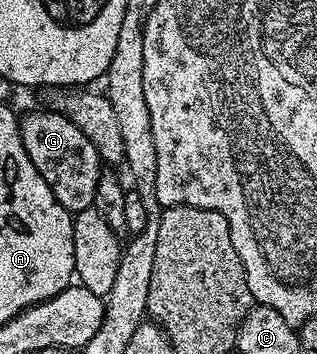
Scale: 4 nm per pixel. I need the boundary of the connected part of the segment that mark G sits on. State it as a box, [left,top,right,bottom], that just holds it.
[18,110,104,214]

